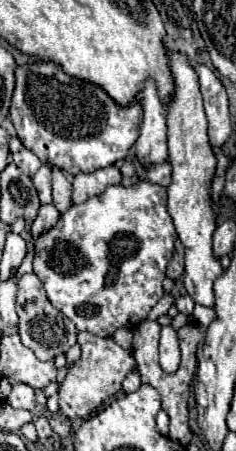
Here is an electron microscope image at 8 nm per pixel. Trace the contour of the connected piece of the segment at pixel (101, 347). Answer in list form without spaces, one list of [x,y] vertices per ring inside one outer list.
[[[80,332],[78,344],[82,346],[82,358],[68,370],[68,376],[58,388],[60,414],[70,420],[86,420],[94,410],[98,410],[106,400],[122,390],[122,380],[136,368],[134,356],[118,346],[114,338],[98,338],[90,332]]]

